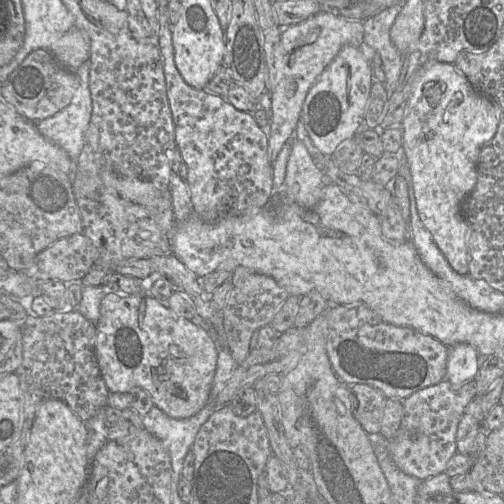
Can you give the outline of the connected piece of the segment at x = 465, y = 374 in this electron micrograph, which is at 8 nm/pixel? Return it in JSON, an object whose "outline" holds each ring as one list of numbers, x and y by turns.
{"outline":[[461,343,449,347,445,379,453,386,460,386,474,379,479,367,480,356,472,345]]}

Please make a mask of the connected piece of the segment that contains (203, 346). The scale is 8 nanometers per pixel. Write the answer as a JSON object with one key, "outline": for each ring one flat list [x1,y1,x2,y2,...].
{"outline":[[106,292,102,298,95,352,109,393,141,387,167,416,190,418,208,401,219,348,207,329,176,315,151,295]]}

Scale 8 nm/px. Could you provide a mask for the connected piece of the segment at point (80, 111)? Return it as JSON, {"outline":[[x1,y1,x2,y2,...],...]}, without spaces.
{"outline":[[90,60,74,71,80,84,70,104,57,114,35,123,39,133,55,143,76,161,85,143,92,116,89,88]]}

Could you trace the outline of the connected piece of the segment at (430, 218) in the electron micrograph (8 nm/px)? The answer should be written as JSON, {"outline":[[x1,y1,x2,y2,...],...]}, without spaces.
{"outline":[[430,61,415,76,408,108,401,123,402,149,409,165,419,217,452,269,461,275,468,274,468,224,463,217,461,204,476,185,480,152,494,137,498,122,495,103,479,93,454,64]]}

